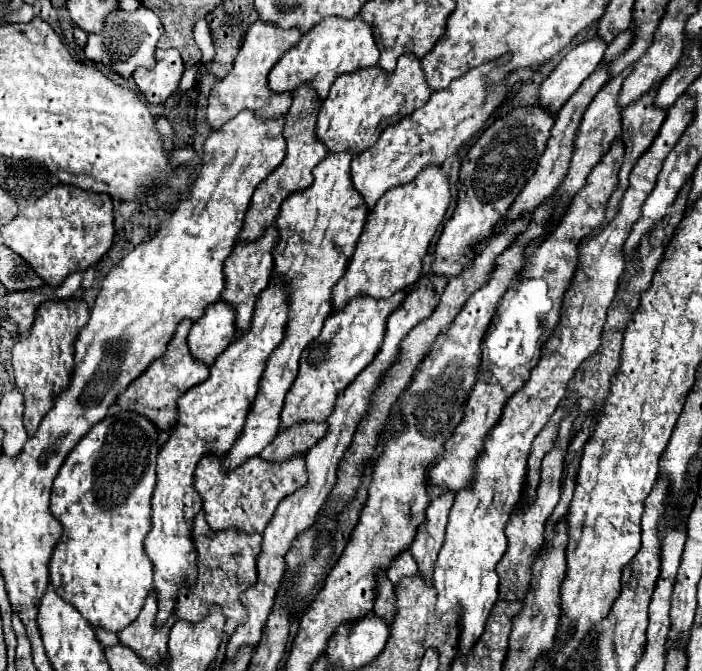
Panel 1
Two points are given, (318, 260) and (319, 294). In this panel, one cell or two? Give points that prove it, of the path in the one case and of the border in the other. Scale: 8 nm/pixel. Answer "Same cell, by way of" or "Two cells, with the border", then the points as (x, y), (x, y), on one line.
Same cell, by way of (315, 277)

